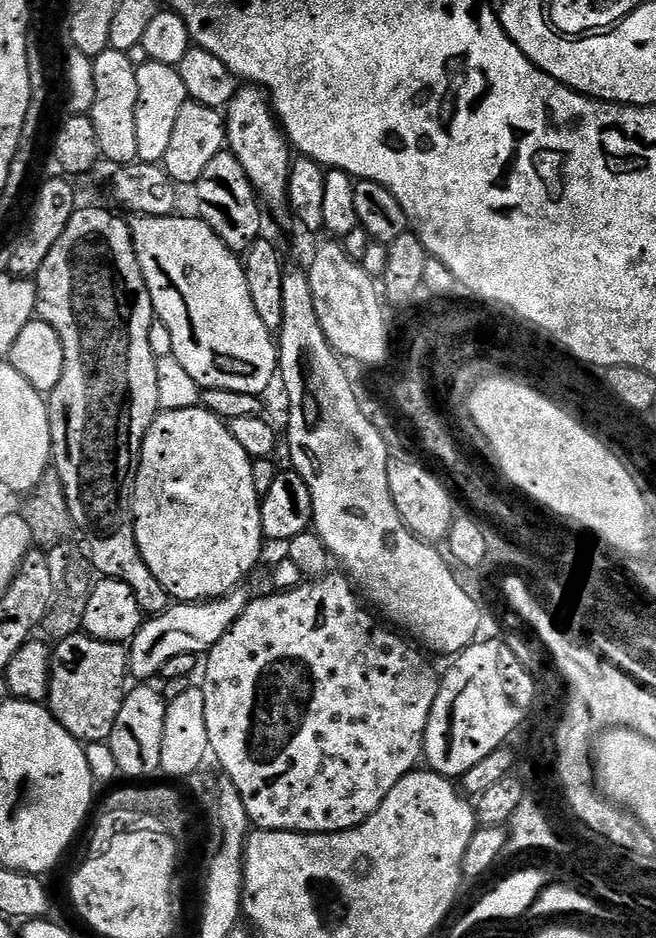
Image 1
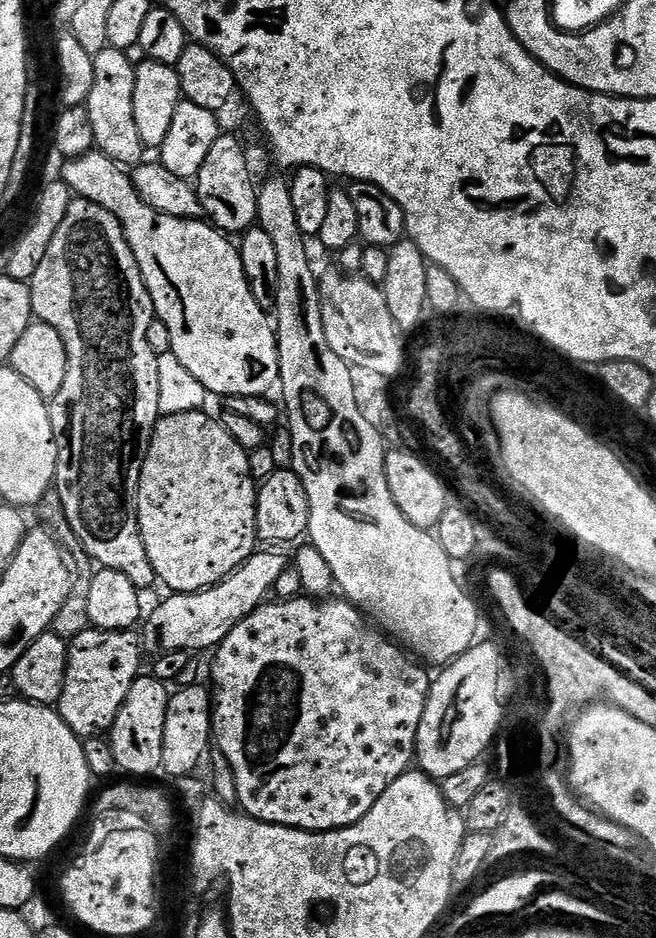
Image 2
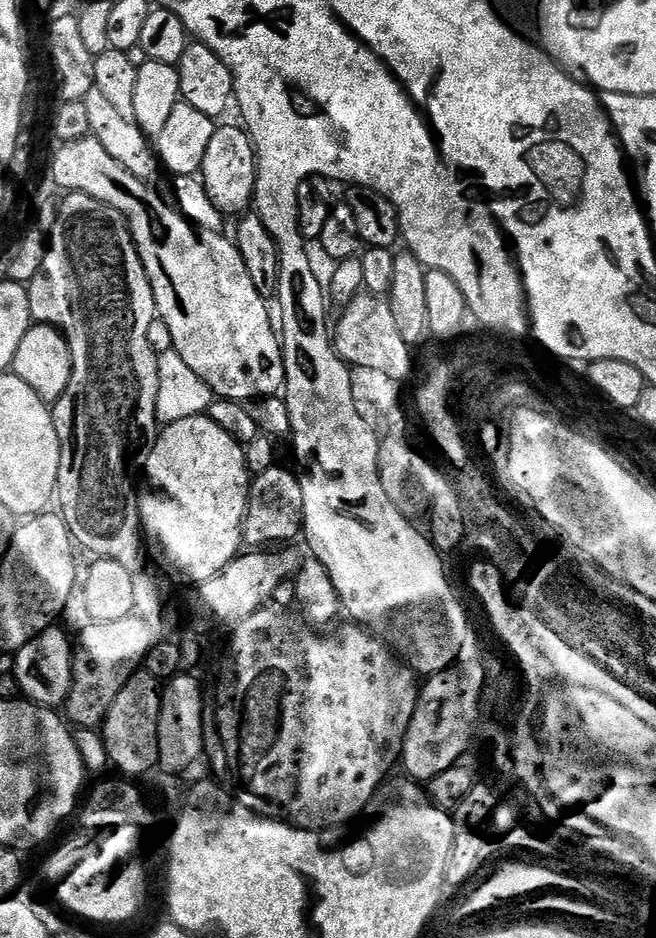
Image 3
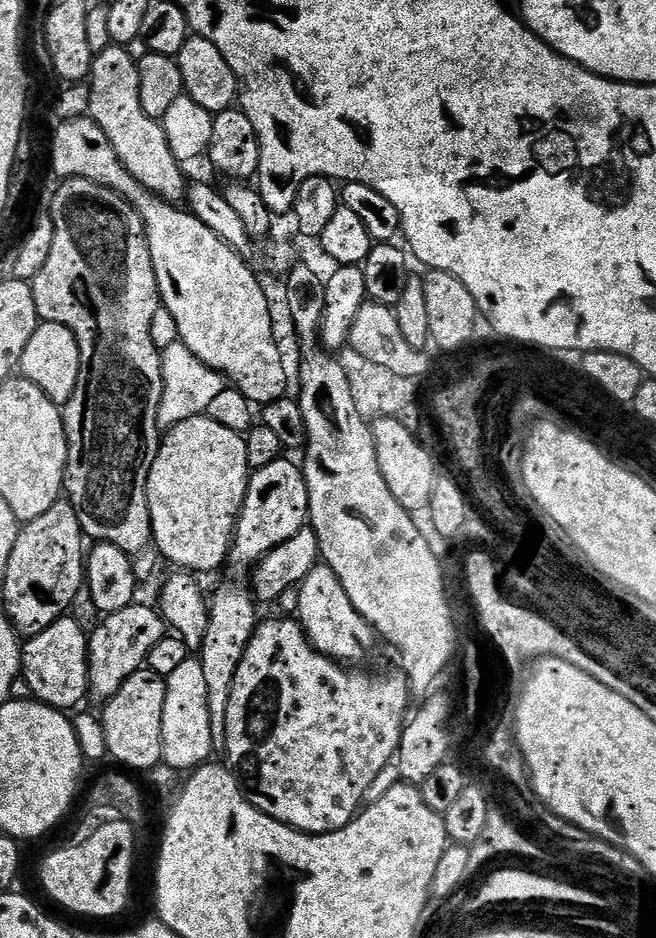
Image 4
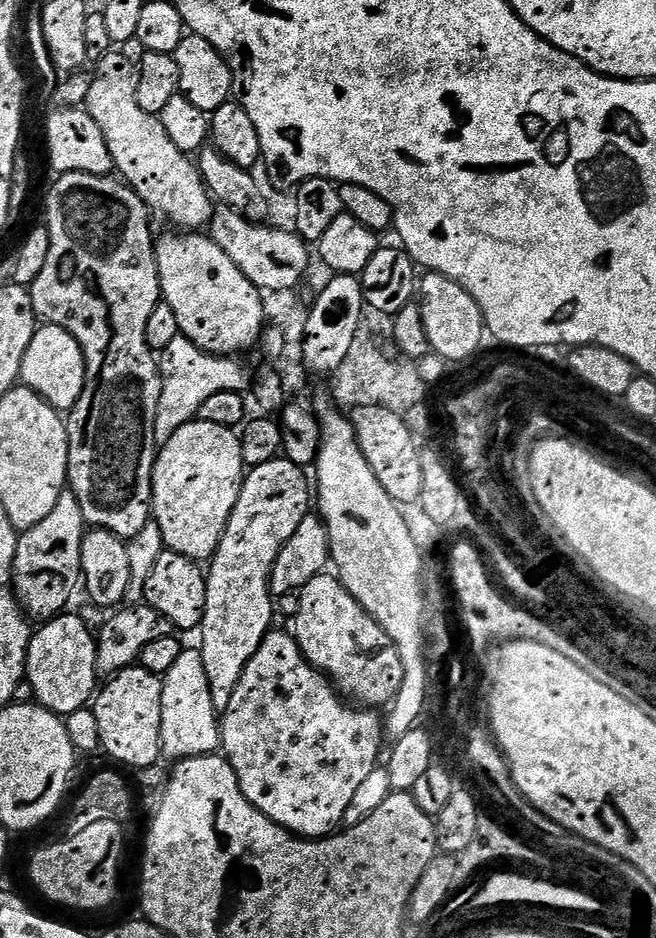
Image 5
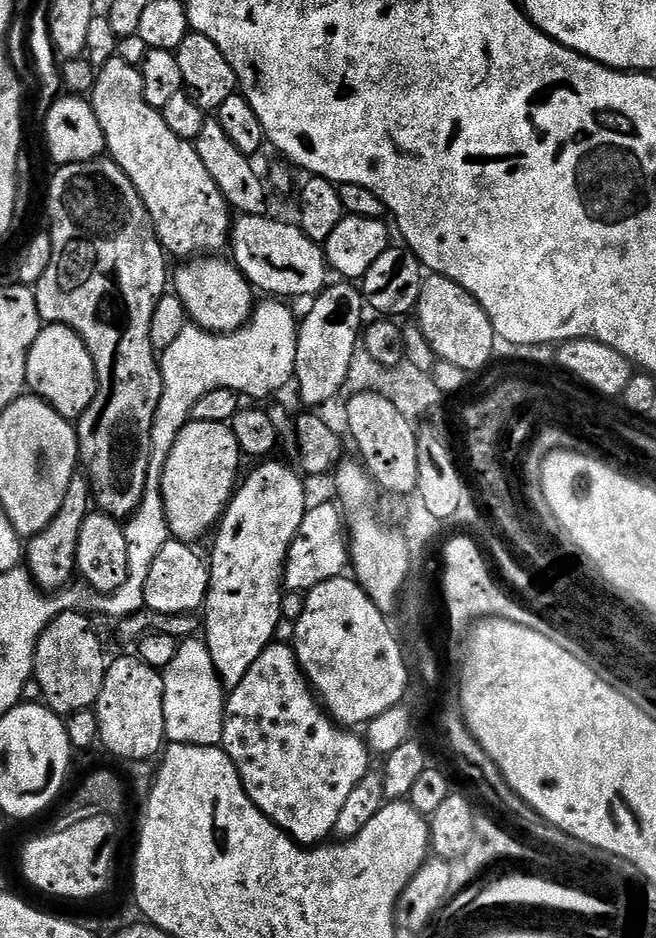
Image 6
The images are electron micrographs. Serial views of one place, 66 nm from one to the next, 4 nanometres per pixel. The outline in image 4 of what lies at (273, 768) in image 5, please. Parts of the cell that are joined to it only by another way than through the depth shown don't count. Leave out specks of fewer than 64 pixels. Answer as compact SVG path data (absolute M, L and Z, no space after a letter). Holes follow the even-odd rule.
M279 618L257 623L256 632L250 638L246 650L242 654L242 662L238 662L238 670L234 674L234 682L230 690L230 706L226 706L226 746L224 752L228 756L227 763L231 771L235 772L245 797L258 810L262 810L270 818L283 824L297 828L299 832L333 832L342 830L350 821L356 819L365 803L364 795L376 784L376 779L388 768L388 763L397 759L400 750L400 739L404 733L404 725L409 719L408 700L410 689L408 678L403 671L396 670L389 676L371 676L364 670L353 670L328 656L323 656L313 648L308 635L299 623L292 618Z

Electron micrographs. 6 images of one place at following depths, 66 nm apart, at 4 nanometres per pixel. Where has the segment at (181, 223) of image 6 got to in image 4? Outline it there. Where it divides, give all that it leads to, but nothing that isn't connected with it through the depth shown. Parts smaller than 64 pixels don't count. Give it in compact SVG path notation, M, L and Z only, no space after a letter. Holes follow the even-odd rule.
M110 46L95 53L90 77L90 100L87 115L110 138L110 146L118 158L130 170L130 174L148 192L169 202L183 201L186 196L186 183L180 161L168 149L164 125L150 118L142 110L140 101L140 66L130 55L127 47Z

